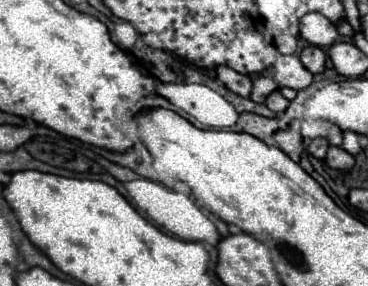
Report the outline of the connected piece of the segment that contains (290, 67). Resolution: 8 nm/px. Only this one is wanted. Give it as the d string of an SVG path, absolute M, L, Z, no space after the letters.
M278 55L276 63L272 65L272 77L280 87L290 87L296 91L306 89L314 81L314 75L296 55Z

